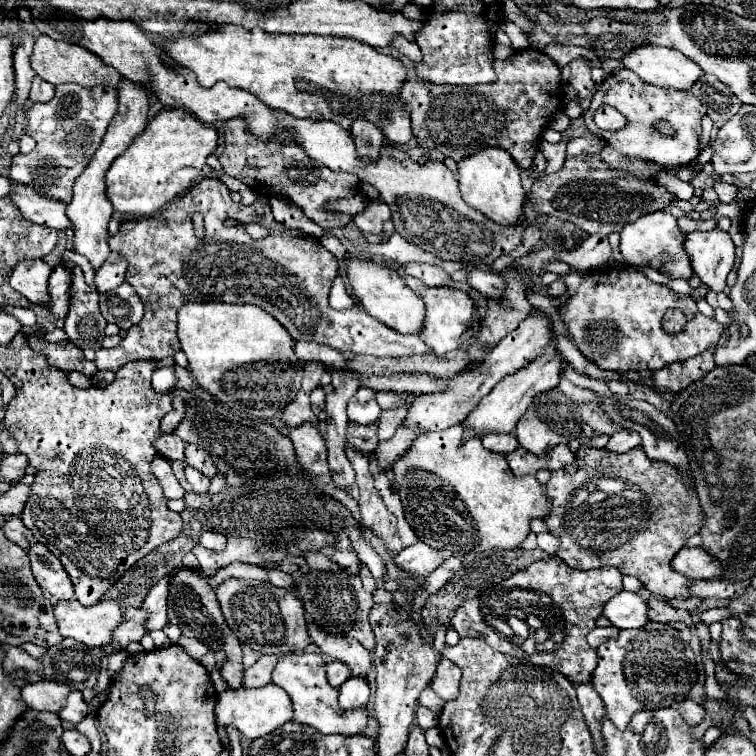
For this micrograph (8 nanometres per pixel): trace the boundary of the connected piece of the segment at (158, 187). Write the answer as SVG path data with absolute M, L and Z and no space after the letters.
M163 108L149 120L145 130L133 138L129 148L107 172L107 196L119 214L151 216L169 200L183 194L201 174L207 156L219 146L217 128L203 124L183 108Z

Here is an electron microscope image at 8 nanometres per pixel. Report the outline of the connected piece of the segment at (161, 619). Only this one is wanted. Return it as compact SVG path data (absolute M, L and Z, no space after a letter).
M169 576L161 578L145 596L143 608L147 610L147 632L161 630L167 624L167 594L169 594Z

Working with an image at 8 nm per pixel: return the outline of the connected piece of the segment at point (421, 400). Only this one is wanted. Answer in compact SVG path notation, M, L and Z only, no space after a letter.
M533 312L531 316L527 316L517 330L509 332L483 360L477 368L469 368L459 372L455 378L449 380L447 388L443 388L441 392L435 394L421 394L417 396L409 410L407 416L401 422L401 430L397 430L387 442L379 442L375 448L375 458L377 464L383 472L389 472L393 468L393 464L413 446L413 440L419 436L419 432L439 432L439 430L447 430L455 424L461 424L469 412L479 404L479 400L483 396L487 396L493 386L503 380L509 374L515 374L517 370L521 370L525 364L533 362L537 356L543 354L545 346L551 342L551 320L541 314L541 312Z

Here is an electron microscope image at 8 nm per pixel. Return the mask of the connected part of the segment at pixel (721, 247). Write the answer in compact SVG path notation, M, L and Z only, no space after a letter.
M719 228L711 232L693 232L685 240L687 254L699 280L715 292L727 288L727 274L735 264L735 246L731 236Z

